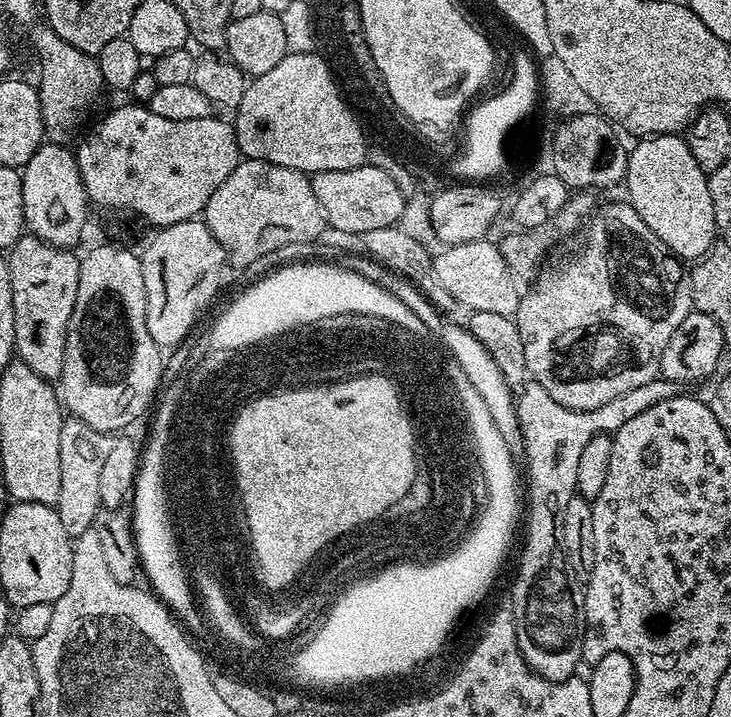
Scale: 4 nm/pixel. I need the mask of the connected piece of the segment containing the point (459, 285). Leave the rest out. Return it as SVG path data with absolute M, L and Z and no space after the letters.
M481 238L465 244L454 244L443 250L445 252L436 252L434 256L435 281L457 300L462 309L515 317L520 306L522 288L516 285L517 277L495 243L492 245L488 238Z

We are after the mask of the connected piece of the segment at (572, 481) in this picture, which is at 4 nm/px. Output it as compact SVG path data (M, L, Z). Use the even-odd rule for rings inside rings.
M649 378L642 386L634 386L634 390L618 394L618 398L611 399L592 412L575 412L554 402L554 398L550 398L550 394L546 394L546 390L535 382L525 383L519 389L518 399L515 401L516 417L522 430L526 465L528 464L526 528L536 528L540 530L540 534L552 528L552 548L548 548L548 552L540 552L540 556L548 556L548 560L540 560L536 576L528 576L528 588L524 588L524 596L510 596L510 611L512 619L516 621L516 641L520 652L525 648L532 648L534 644L544 644L544 640L556 640L556 644L562 642L560 646L556 646L556 650L562 653L568 652L568 648L582 650L581 613L578 610L570 610L570 614L574 615L568 618L568 636L566 624L550 614L558 614L558 610L554 610L554 600L560 600L570 608L578 608L577 597L568 589L568 576L564 573L566 561L558 517L576 487L578 458L582 456L586 442L591 436L615 433L627 420L642 414L642 410L650 410L650 406L666 402L671 396L677 395L677 392L677 381ZM524 640L532 640L532 644L524 644Z

